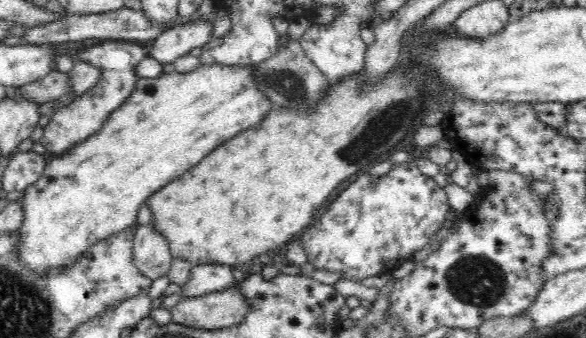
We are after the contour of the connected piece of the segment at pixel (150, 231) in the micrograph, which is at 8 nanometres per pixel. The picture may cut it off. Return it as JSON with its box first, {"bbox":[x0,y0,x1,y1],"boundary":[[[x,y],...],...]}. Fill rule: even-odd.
{"bbox":[133,224,173,280],"boundary":[[[136,224],[134,236],[133,263],[142,275],[150,280],[158,280],[170,271],[173,254],[168,241],[155,230],[153,224]]]}

